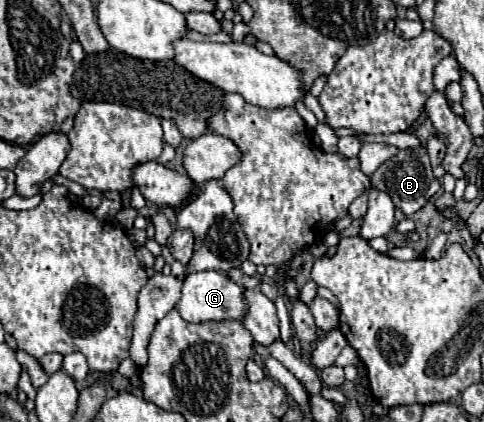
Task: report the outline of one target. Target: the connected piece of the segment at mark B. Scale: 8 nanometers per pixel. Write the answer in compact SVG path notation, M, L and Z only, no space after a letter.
M417 145L413 149L403 149L397 155L393 155L393 159L387 159L385 163L381 163L381 167L371 175L371 187L363 191L363 195L359 195L351 207L349 207L349 215L353 219L361 219L367 213L367 199L369 199L369 191L377 187L377 191L385 191L397 209L401 209L405 215L413 215L415 211L419 211L421 207L427 205L427 201L431 197L435 197L441 189L441 179L437 179L433 175L433 167L429 161L429 153L425 149L425 145Z

